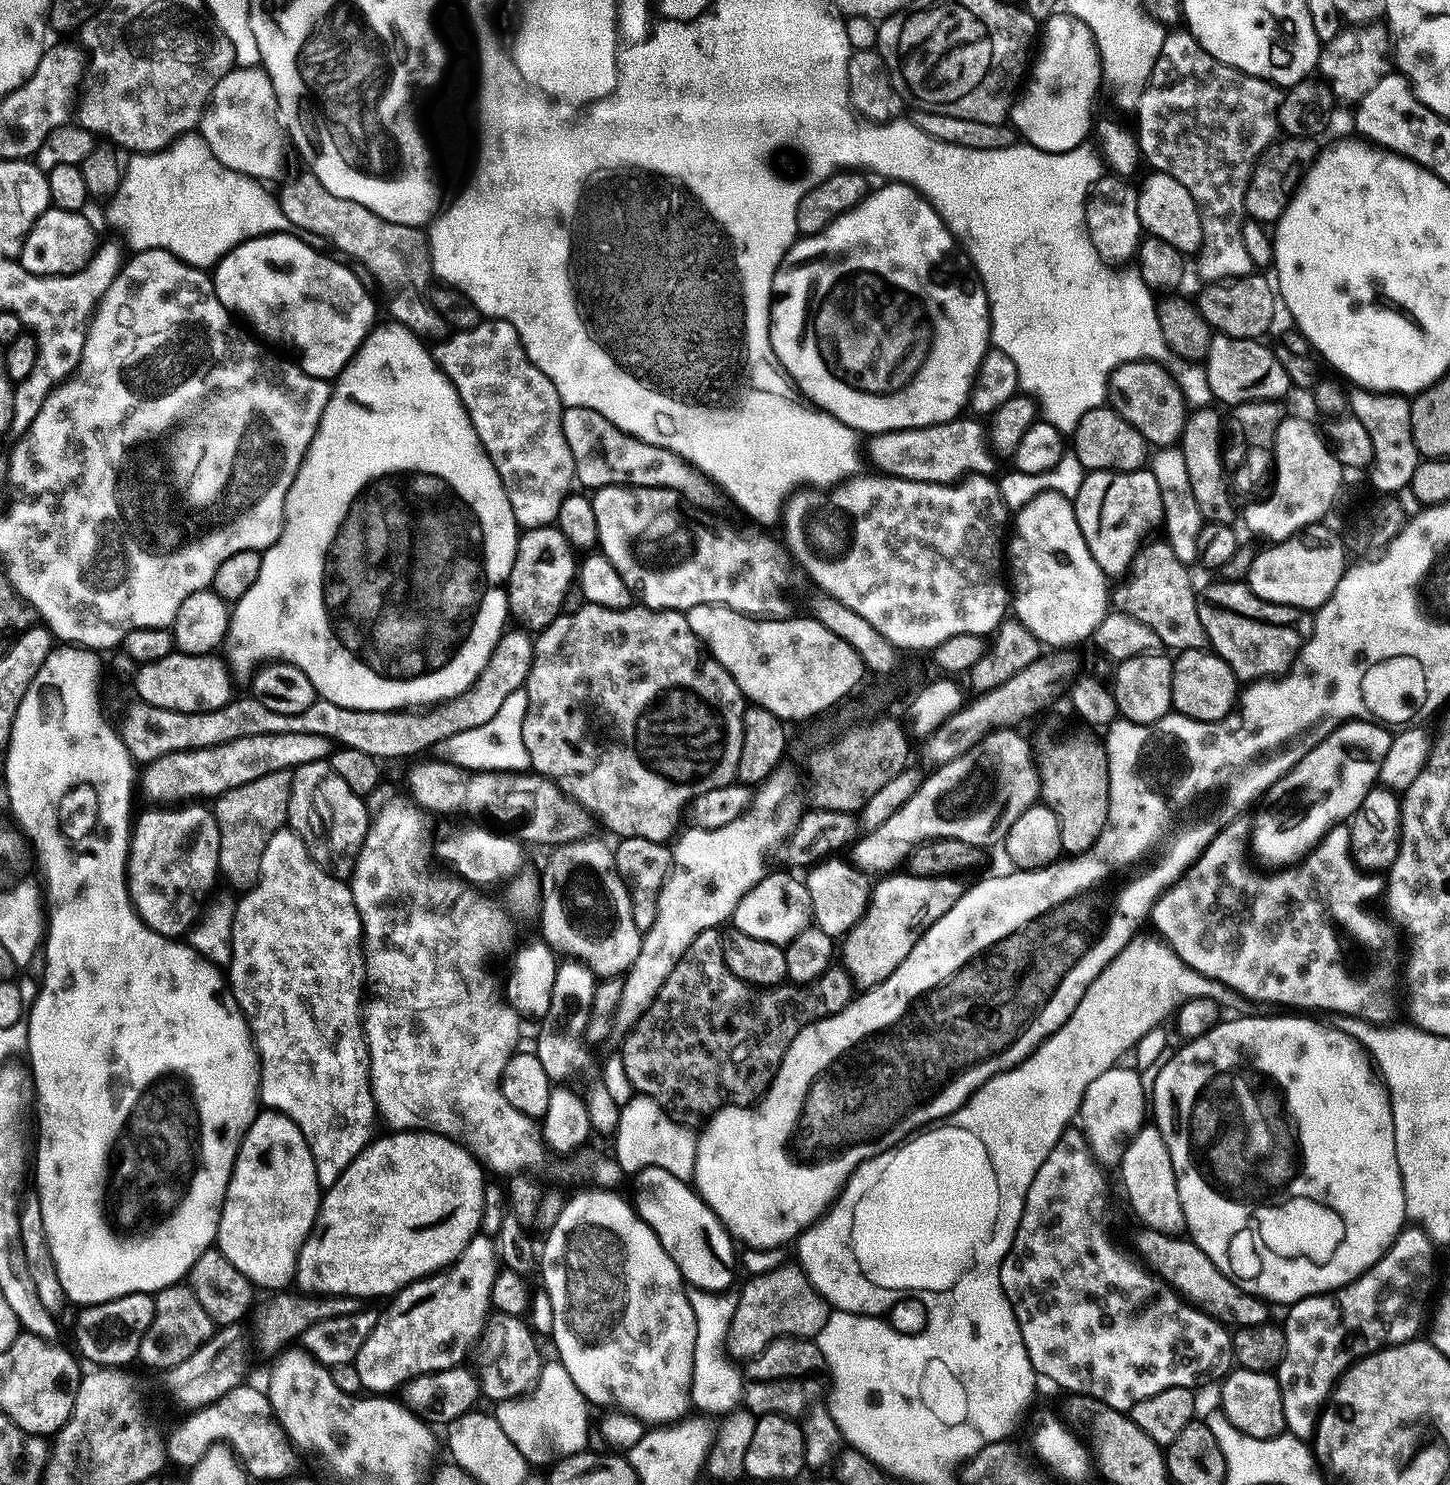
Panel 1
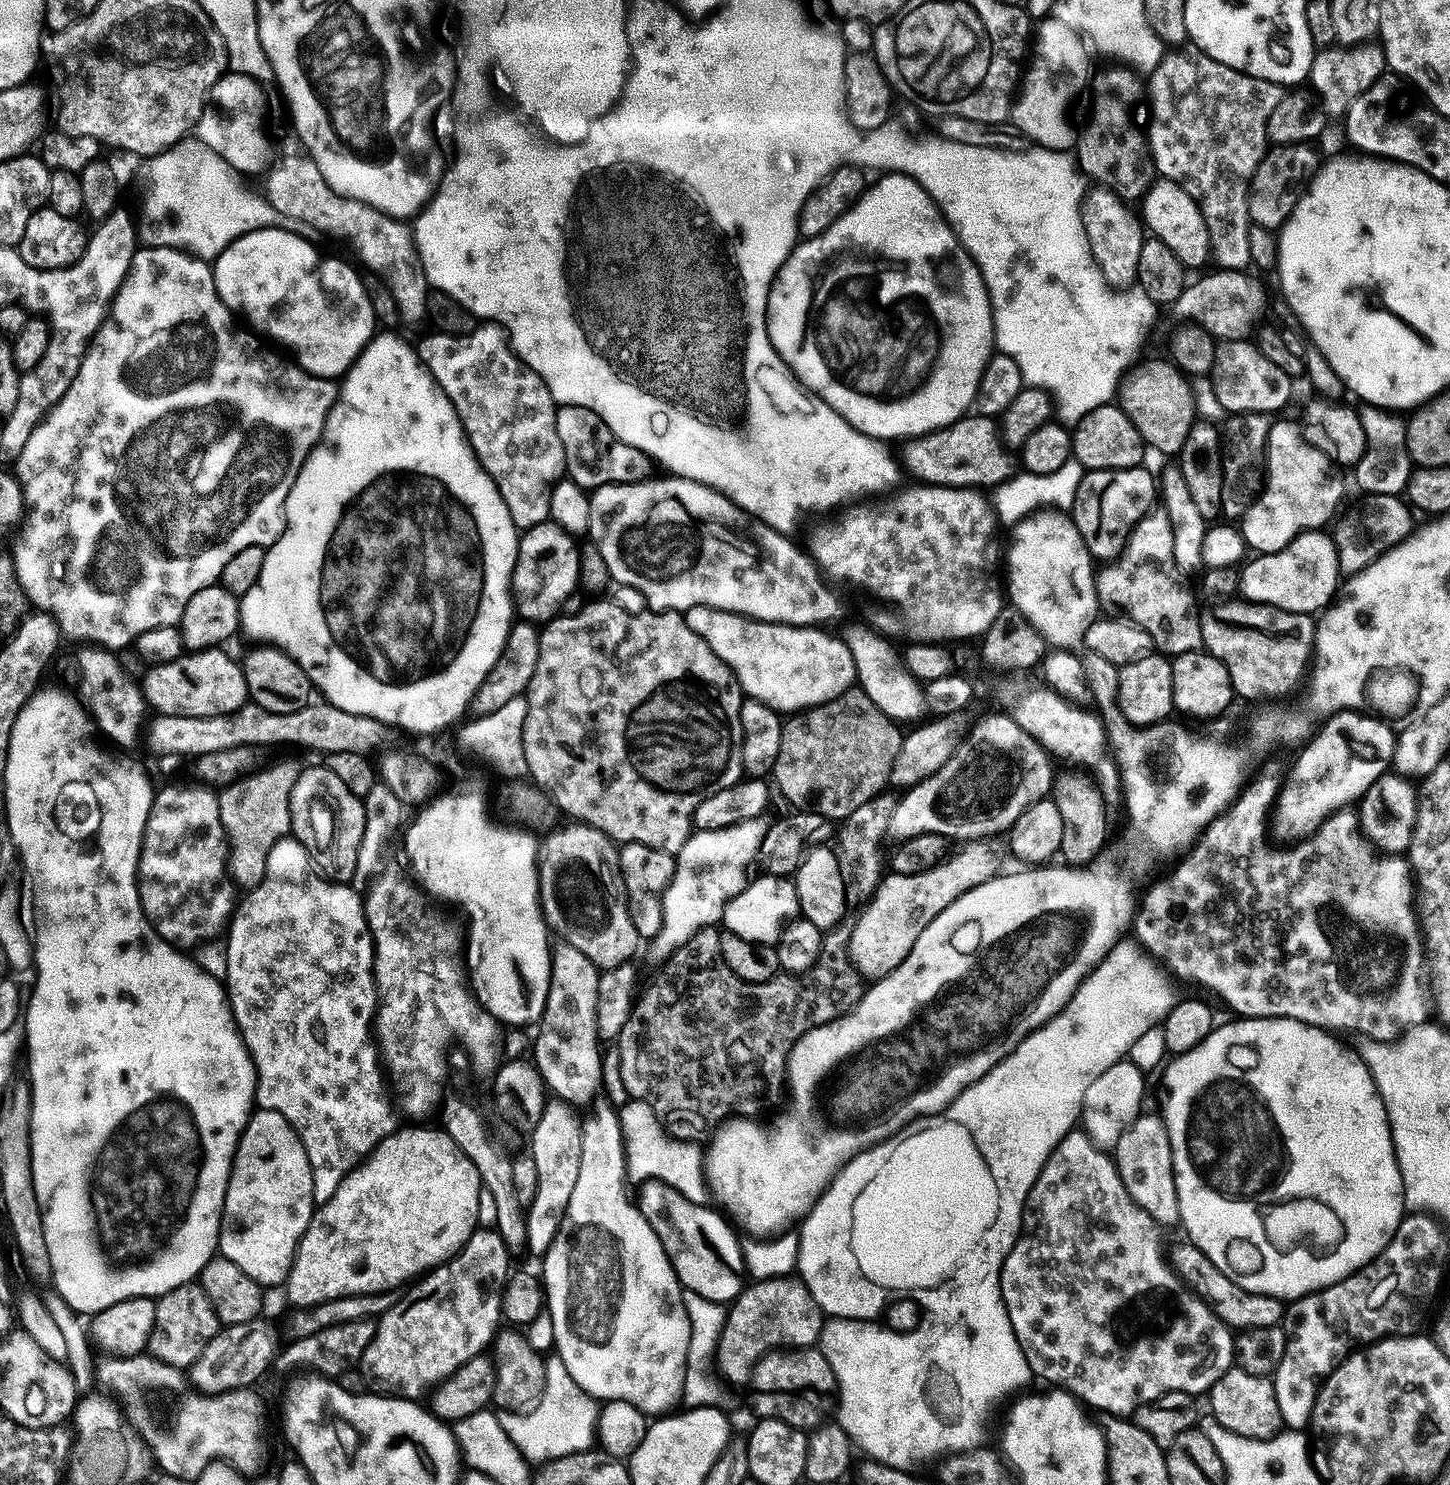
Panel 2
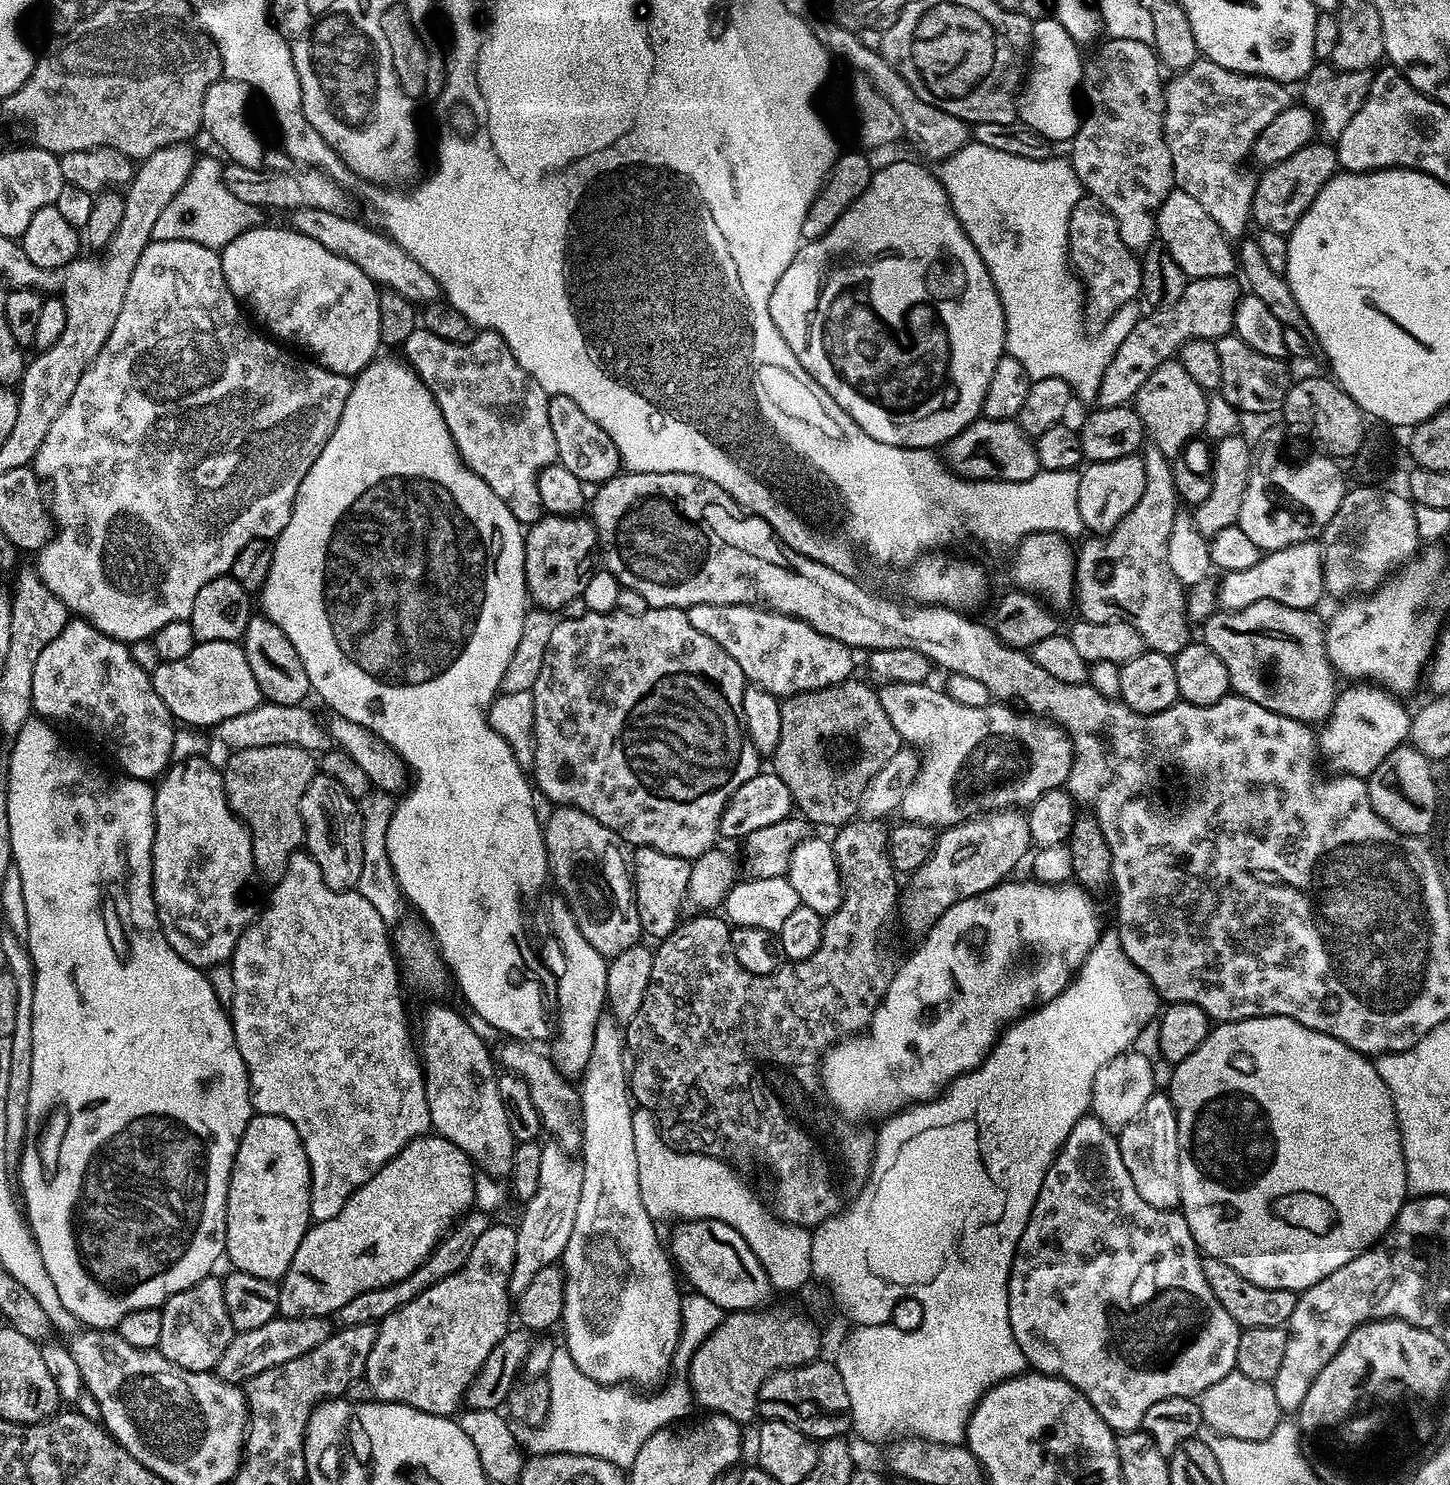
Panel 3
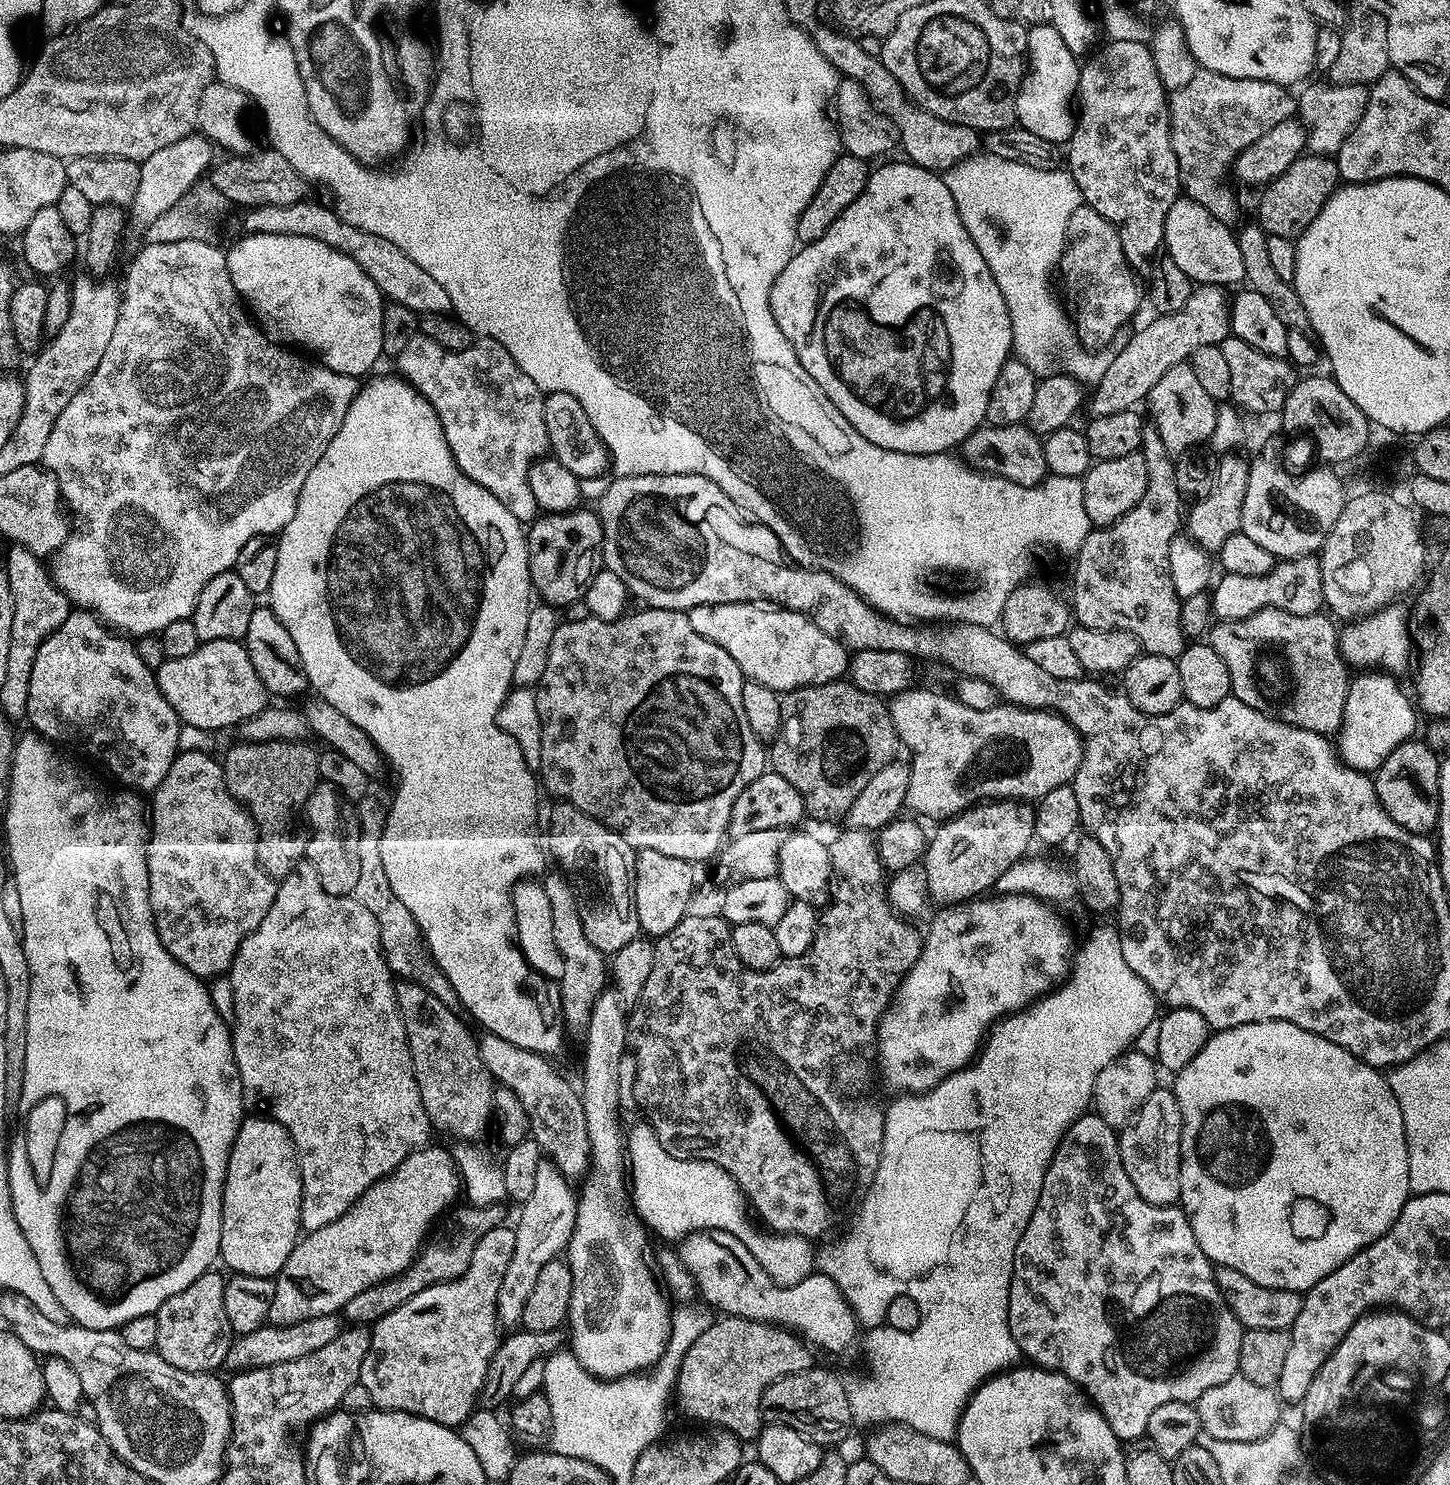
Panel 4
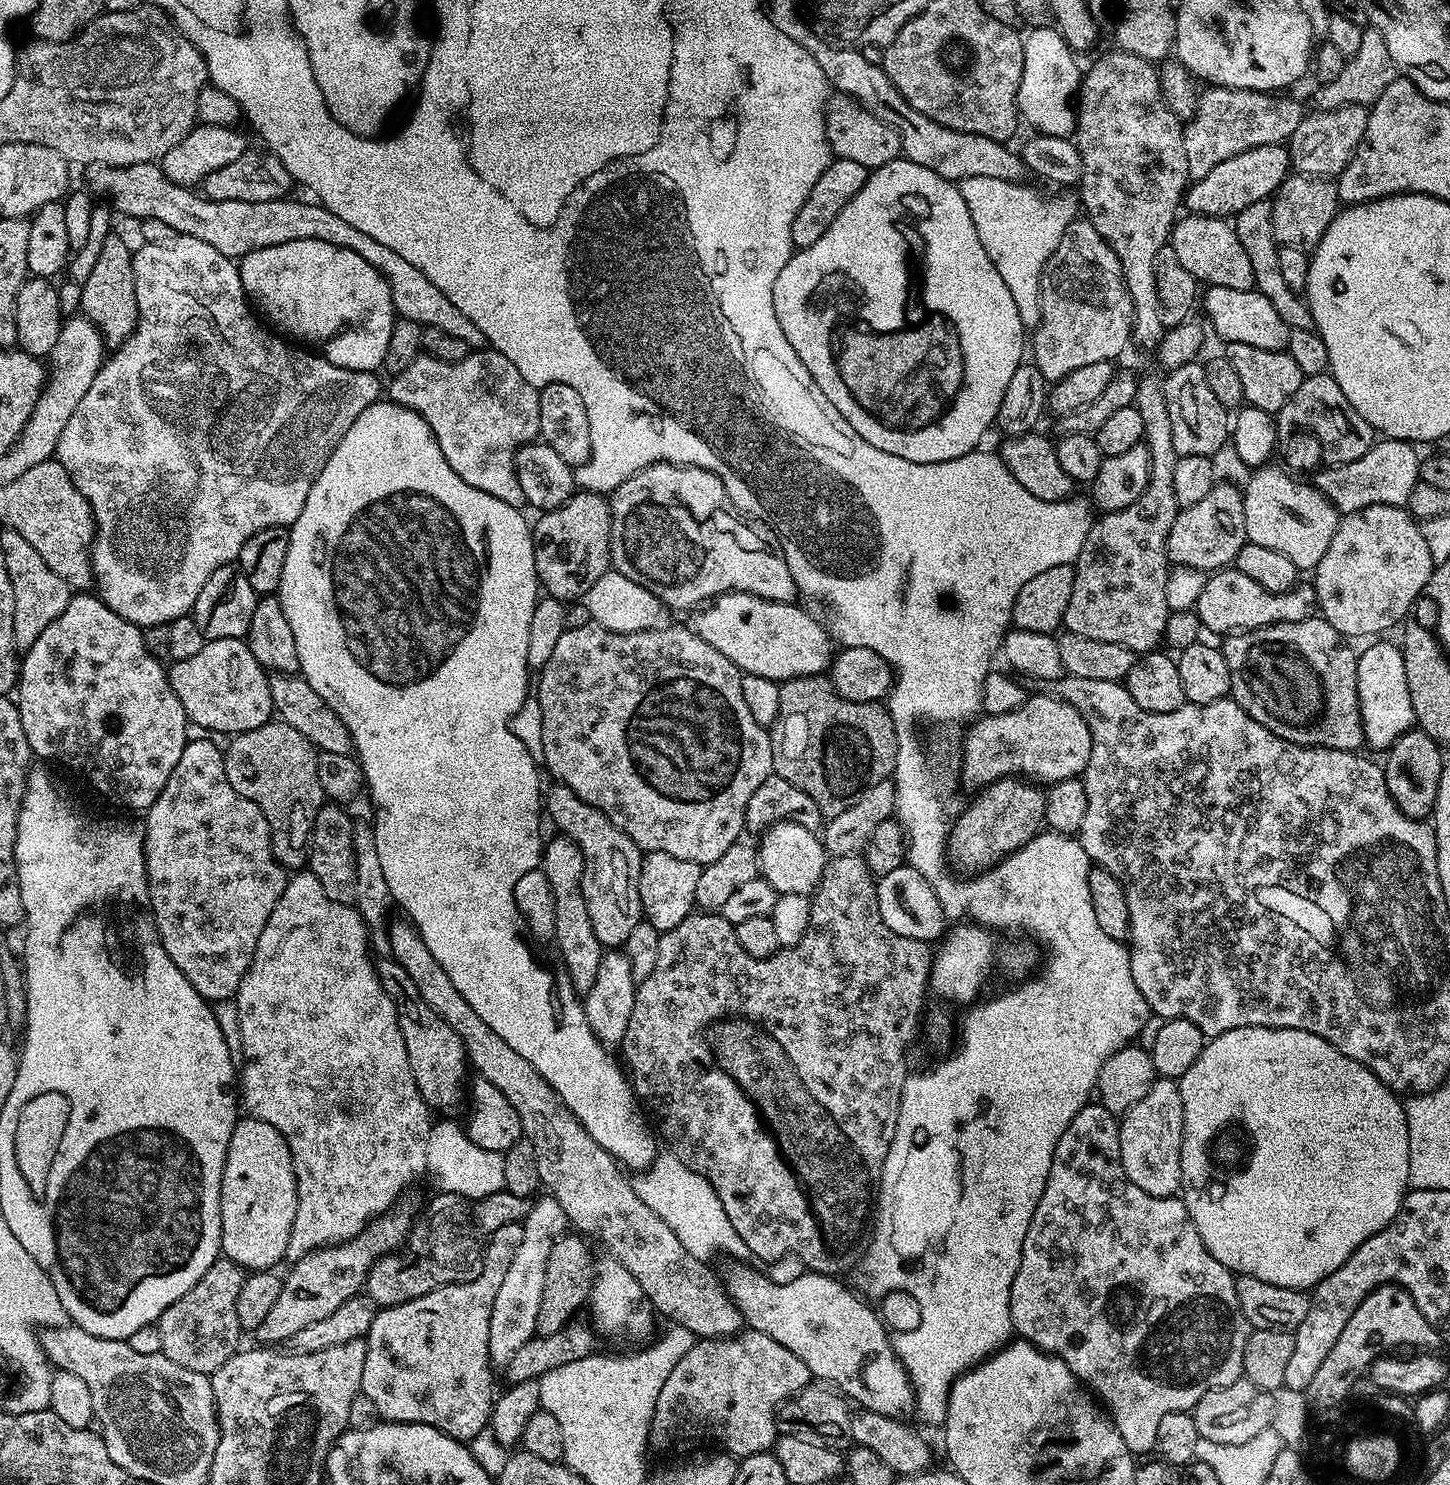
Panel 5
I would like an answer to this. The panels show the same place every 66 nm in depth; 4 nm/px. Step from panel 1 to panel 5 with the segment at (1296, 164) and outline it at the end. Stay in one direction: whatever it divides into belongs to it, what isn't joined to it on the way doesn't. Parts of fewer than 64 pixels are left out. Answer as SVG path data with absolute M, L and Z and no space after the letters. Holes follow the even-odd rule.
M1299 174L1288 175L1276 189L1270 203L1276 243L1305 250L1316 247L1326 226L1330 226L1330 222L1341 207L1338 190L1331 179Z

